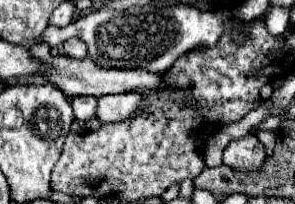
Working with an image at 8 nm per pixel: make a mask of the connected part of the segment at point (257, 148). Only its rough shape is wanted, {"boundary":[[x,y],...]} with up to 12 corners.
{"boundary":[[253,134],[231,142],[223,164],[261,170],[265,148]]}

